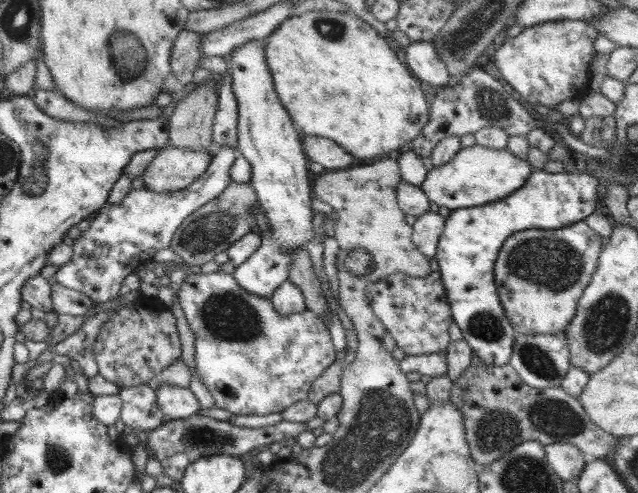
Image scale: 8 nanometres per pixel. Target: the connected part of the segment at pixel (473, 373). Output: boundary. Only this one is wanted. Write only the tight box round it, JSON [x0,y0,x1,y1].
[449,361,617,468]

